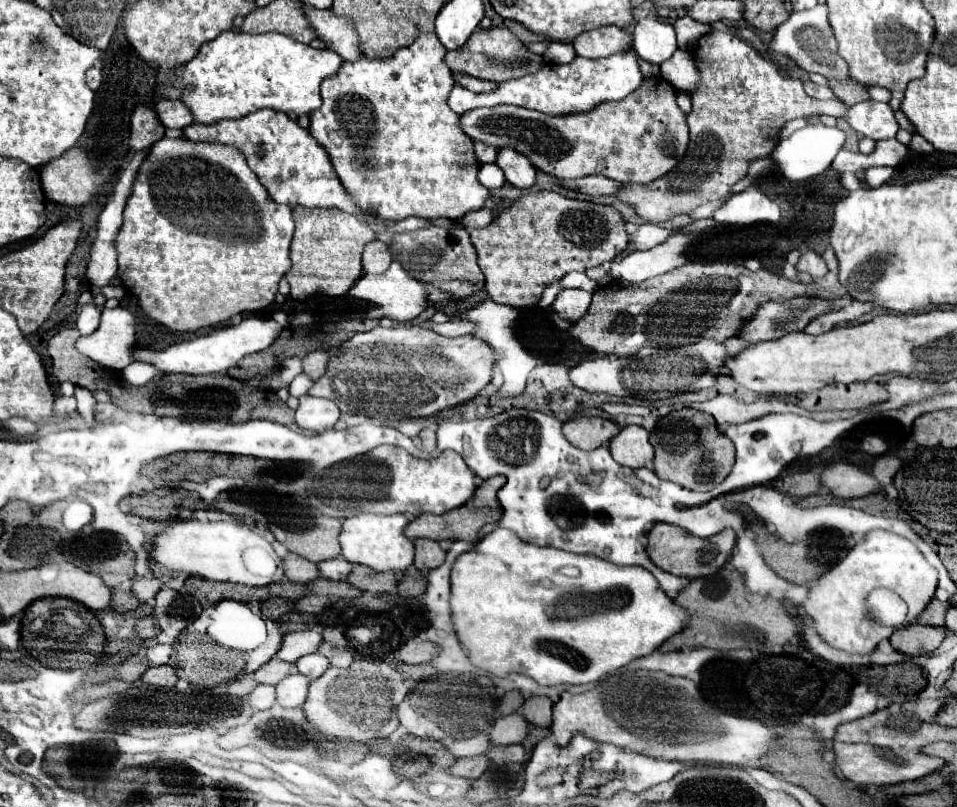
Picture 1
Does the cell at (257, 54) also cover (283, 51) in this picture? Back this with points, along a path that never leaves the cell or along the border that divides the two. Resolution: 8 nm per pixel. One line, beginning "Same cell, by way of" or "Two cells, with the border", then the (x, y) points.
Same cell, by way of (272, 43)

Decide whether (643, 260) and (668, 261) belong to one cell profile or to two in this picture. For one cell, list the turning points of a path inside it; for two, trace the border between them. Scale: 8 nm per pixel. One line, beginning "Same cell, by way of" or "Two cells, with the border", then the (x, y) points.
Same cell, by way of (656, 263)

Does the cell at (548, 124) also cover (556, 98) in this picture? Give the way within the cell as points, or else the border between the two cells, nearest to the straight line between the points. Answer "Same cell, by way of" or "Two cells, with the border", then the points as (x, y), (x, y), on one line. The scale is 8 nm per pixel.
Two cells, with the border (513, 105), (534, 109), (535, 111), (539, 110), (547, 113), (547, 115), (584, 113), (592, 111), (595, 107)

